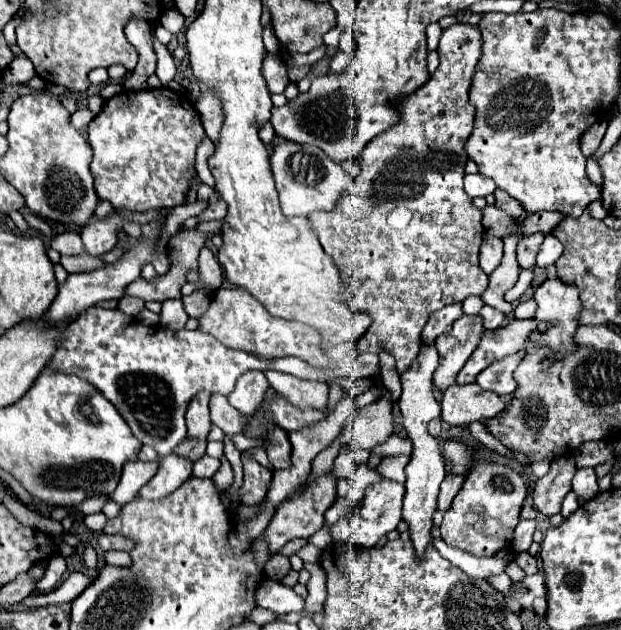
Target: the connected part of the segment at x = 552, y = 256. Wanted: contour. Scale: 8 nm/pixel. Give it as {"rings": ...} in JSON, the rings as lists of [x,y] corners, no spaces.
{"rings":[[[548,233],[542,247],[540,247],[540,253],[538,253],[538,267],[548,267],[552,263],[556,263],[556,259],[562,255],[562,243],[552,235]]]}

